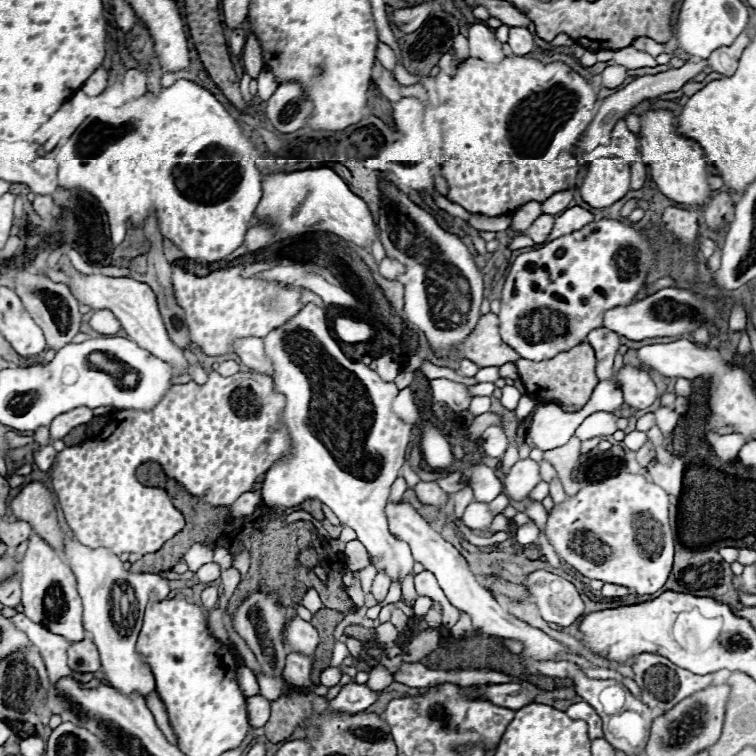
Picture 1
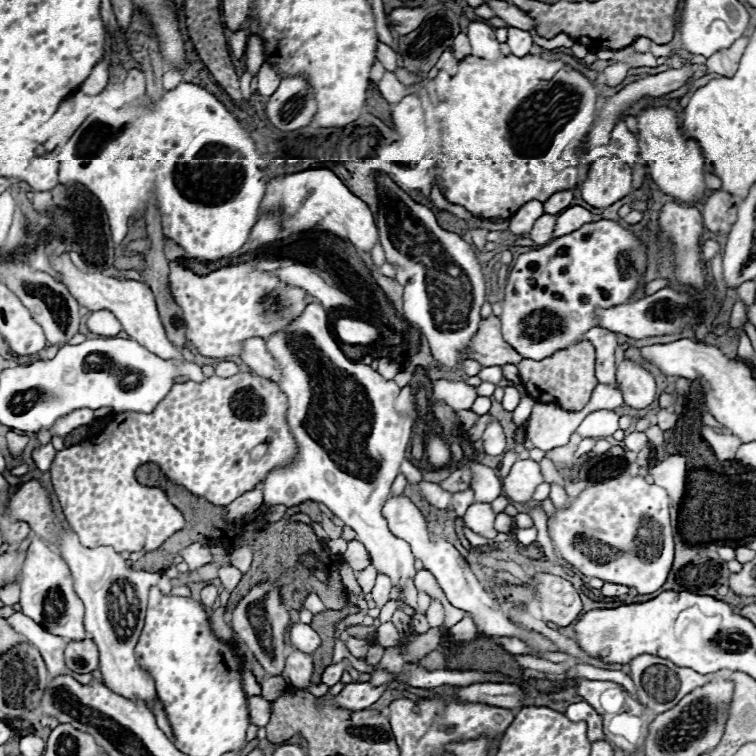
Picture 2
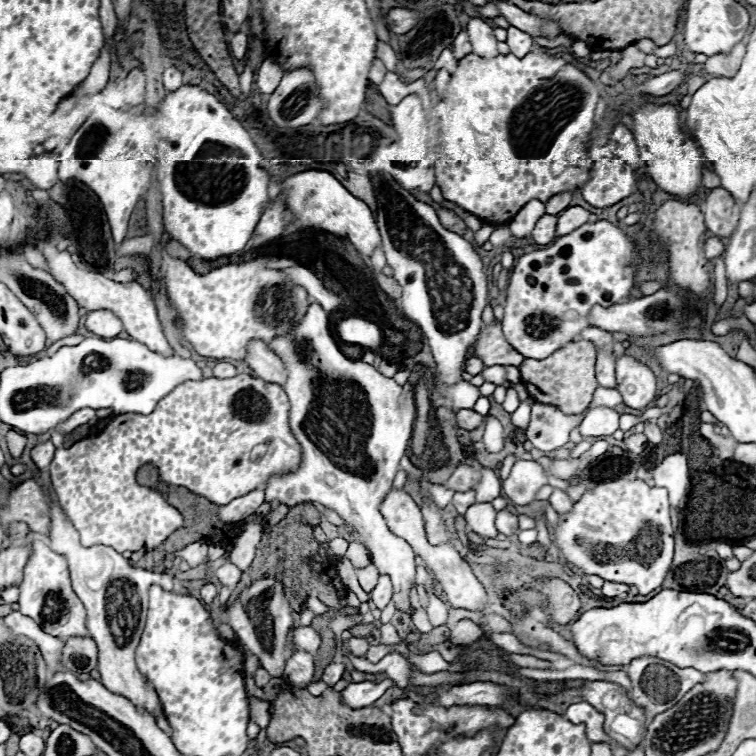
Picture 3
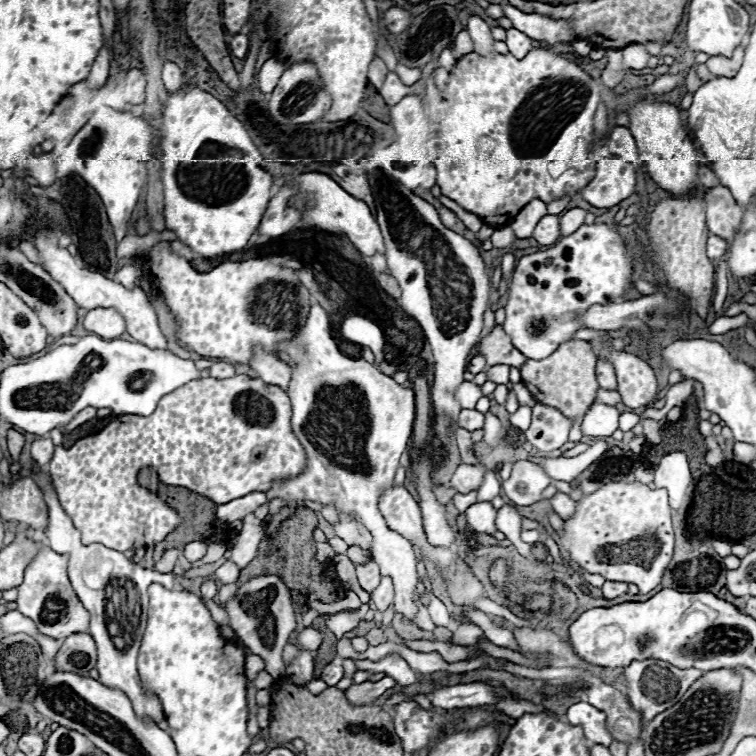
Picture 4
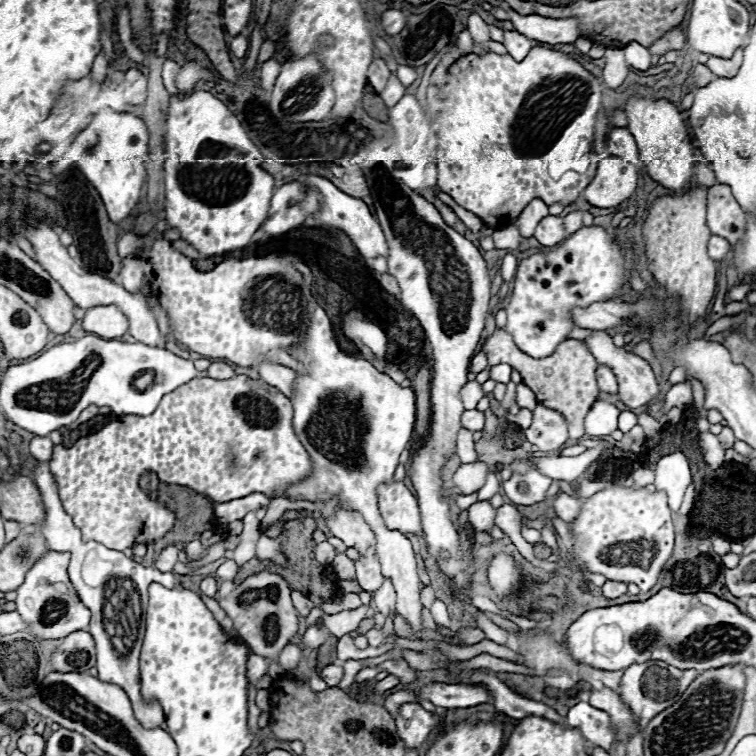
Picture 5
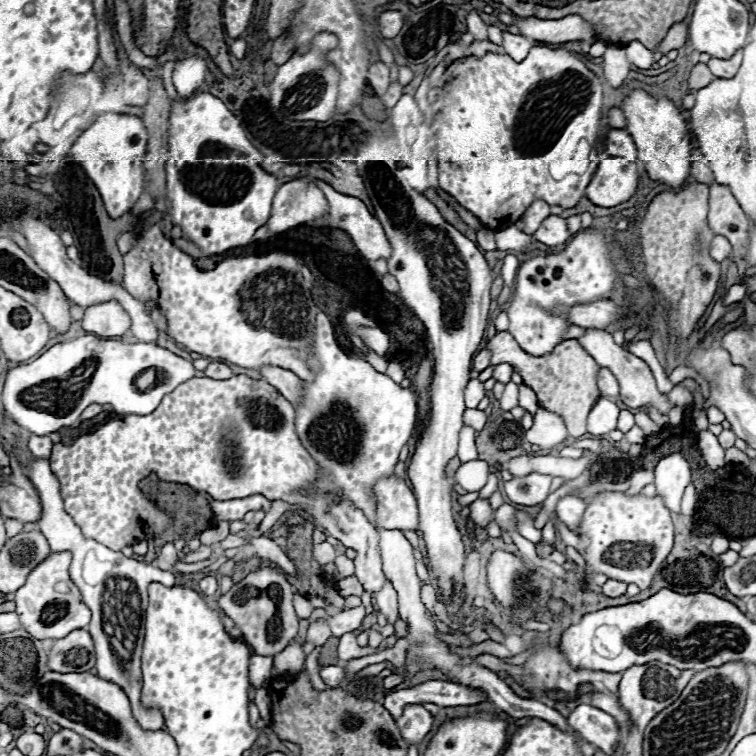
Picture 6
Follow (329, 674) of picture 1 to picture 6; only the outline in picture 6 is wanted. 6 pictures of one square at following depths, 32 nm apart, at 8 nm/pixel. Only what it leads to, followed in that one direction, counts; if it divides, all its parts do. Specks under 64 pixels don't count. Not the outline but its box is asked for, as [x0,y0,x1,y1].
[320,666,344,688]

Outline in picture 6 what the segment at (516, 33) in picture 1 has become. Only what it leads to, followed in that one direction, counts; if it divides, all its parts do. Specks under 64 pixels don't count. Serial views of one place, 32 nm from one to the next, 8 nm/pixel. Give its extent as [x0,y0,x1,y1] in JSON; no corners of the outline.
[502,32,534,60]

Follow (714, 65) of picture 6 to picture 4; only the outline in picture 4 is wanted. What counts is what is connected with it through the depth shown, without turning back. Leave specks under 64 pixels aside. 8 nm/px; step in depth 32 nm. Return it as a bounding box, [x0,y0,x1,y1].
[706,44,744,78]

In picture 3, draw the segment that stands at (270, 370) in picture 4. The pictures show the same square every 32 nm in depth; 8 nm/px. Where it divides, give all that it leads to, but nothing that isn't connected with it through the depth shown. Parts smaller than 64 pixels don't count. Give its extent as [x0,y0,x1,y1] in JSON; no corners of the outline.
[244,340,286,384]

